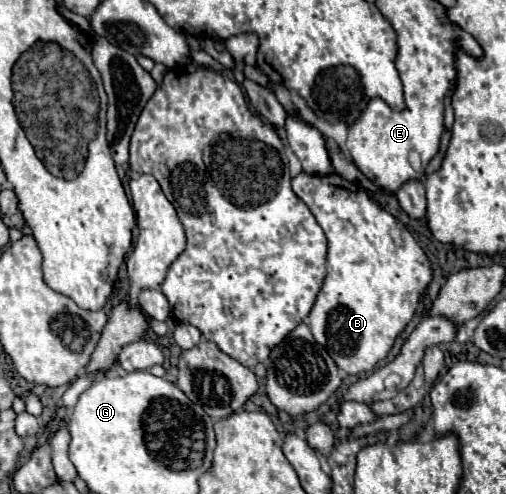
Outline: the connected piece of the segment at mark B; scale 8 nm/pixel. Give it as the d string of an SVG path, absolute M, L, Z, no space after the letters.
M300 173L300 175L296 175L296 177L292 179L292 191L296 193L296 197L298 197L300 201L306 203L306 207L312 211L312 215L316 217L318 225L322 227L322 231L324 231L324 235L326 235L326 239L328 239L326 277L324 277L322 289L320 289L320 293L318 293L318 297L316 297L316 303L314 303L310 315L308 315L308 325L310 325L310 329L312 329L312 335L314 335L314 339L330 353L330 357L336 361L336 365L338 365L340 369L344 369L346 373L358 375L358 373L372 371L378 361L386 359L386 355L390 353L390 349L392 349L392 345L394 345L394 339L398 337L400 331L404 331L404 327L406 327L408 321L412 319L412 315L414 315L414 311L416 311L416 305L418 305L418 297L420 297L422 291L430 285L430 281L432 281L430 261L428 261L428 257L424 255L424 251L420 249L420 245L416 243L416 239L412 237L412 233L406 229L404 223L400 223L392 213L384 211L378 203L374 203L374 201L368 197L366 189L344 181L344 179L338 177L336 173L330 173L330 175L308 175L308 173Z

